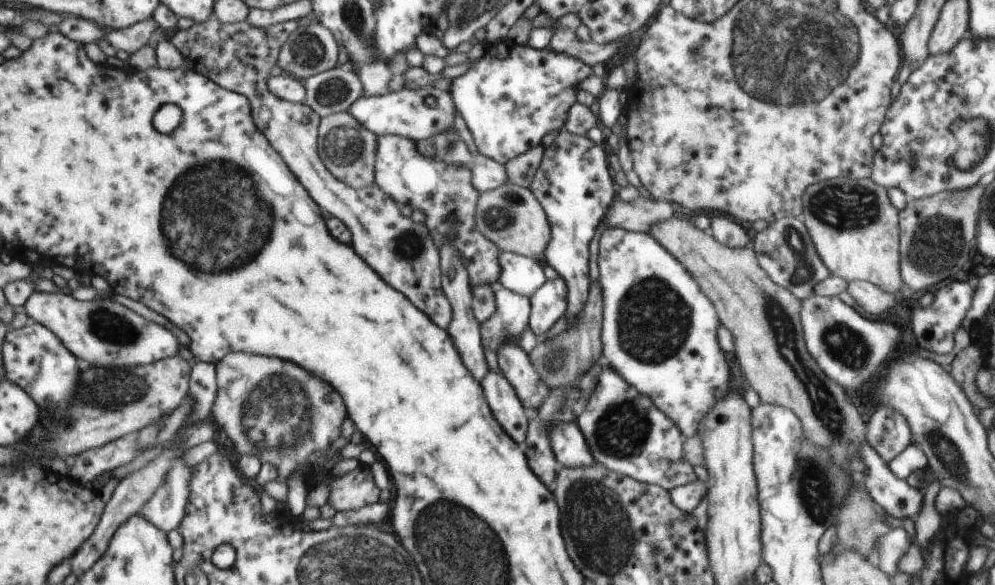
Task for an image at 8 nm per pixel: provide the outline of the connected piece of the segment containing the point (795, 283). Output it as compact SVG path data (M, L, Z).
M786 217L777 219L776 222L769 223L768 227L762 232L757 232L754 238L752 248L756 251L760 265L769 274L778 285L782 288L790 290L801 302L808 299L813 294L814 287L820 284L822 280L829 278L830 271L826 268L824 261L821 259L820 254L816 254L817 247L812 244L810 240L809 230L806 230L807 225L804 220L799 217Z

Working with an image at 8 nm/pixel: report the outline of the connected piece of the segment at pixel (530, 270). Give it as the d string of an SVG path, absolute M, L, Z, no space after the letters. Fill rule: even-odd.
M501 251L501 276L498 287L532 298L546 282L543 267L534 257Z

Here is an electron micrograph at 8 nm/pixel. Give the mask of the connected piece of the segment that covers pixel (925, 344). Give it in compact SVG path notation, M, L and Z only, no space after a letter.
M953 281L942 286L934 294L930 306L914 309L912 316L912 332L918 342L919 348L925 348L936 354L948 354L954 348L954 333L961 327L962 321L972 304L975 293L974 282Z

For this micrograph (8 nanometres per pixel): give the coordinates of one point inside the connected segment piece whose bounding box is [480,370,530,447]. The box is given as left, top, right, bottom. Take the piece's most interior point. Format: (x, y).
(507, 406)

